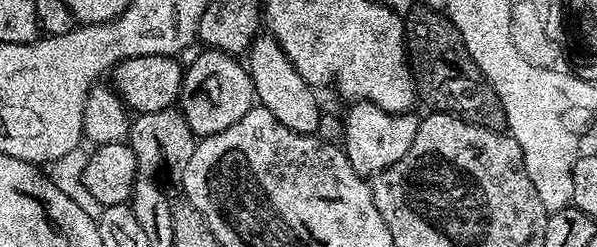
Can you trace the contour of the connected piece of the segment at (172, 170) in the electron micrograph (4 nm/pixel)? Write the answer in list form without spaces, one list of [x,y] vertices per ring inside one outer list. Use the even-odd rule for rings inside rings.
[[[180,108],[136,114],[129,122],[127,143],[135,151],[140,176],[150,177],[159,188],[166,191],[181,189],[183,171],[187,171],[187,163],[191,163],[197,141],[191,127],[187,127],[187,119]]]

